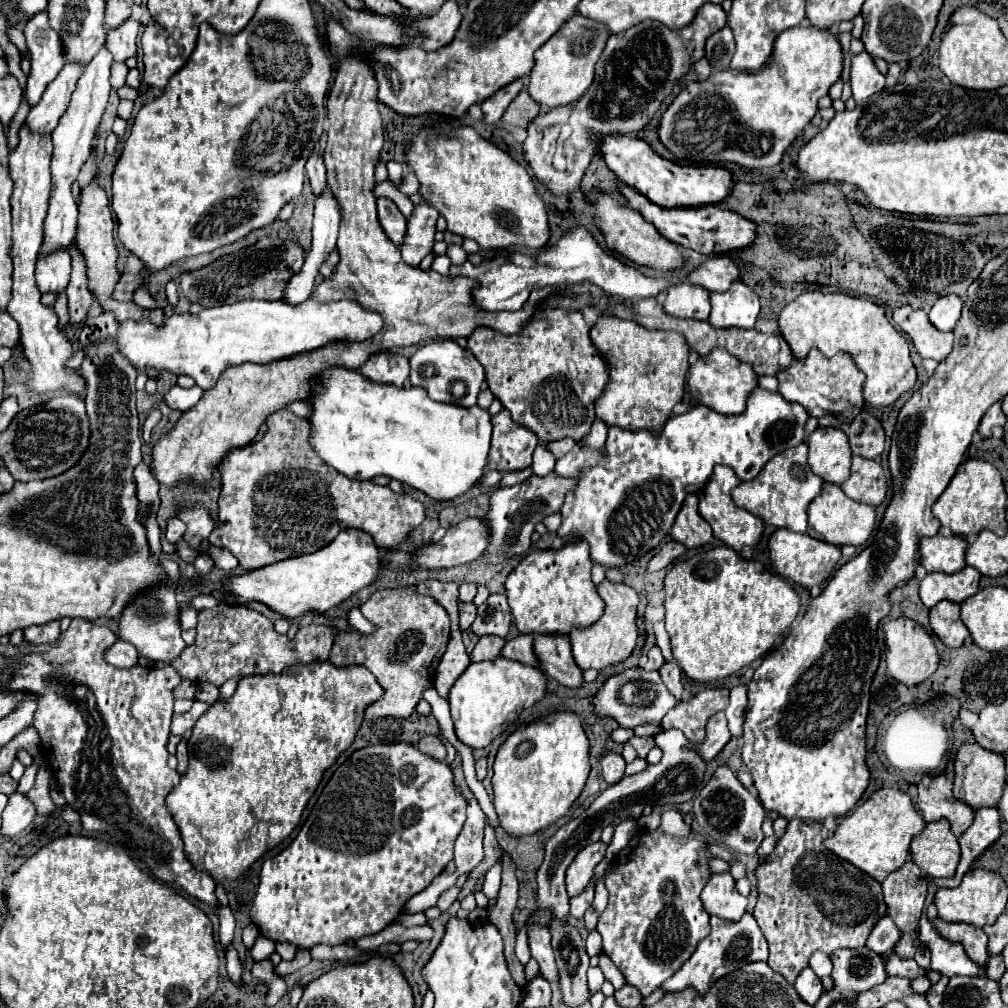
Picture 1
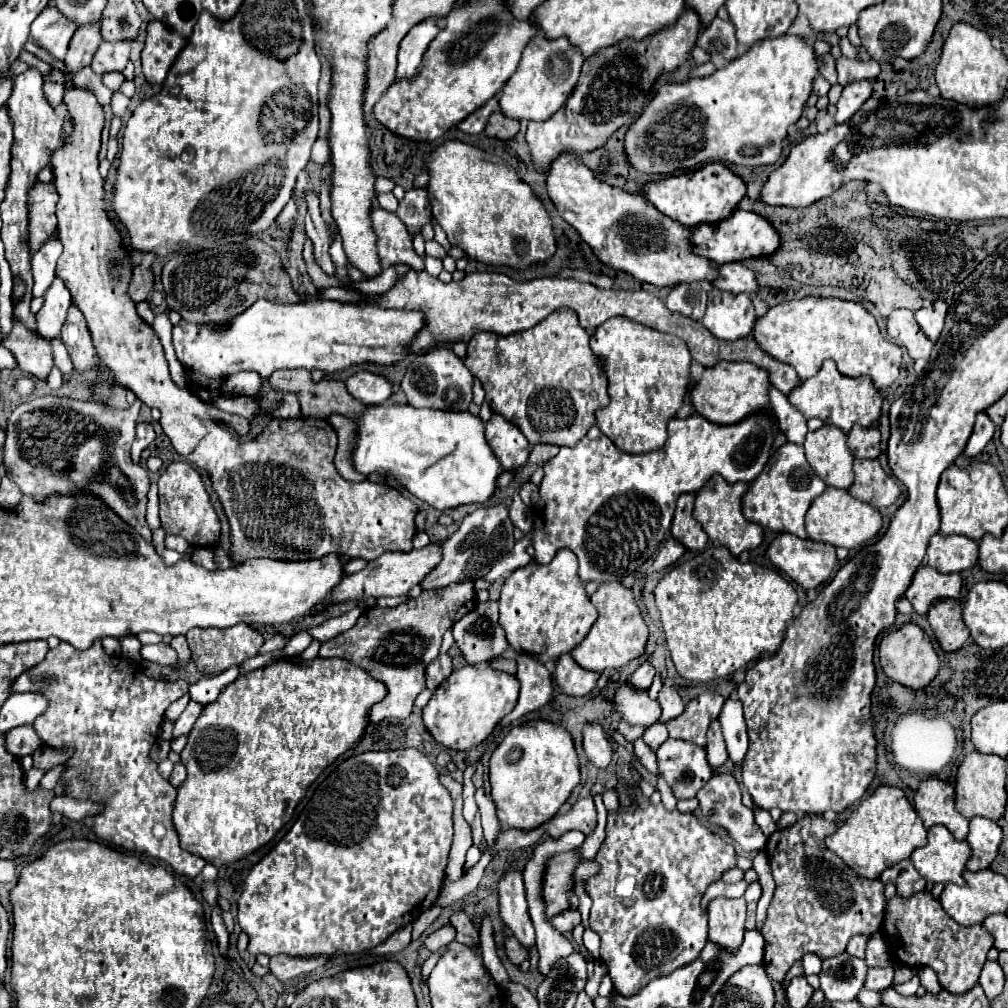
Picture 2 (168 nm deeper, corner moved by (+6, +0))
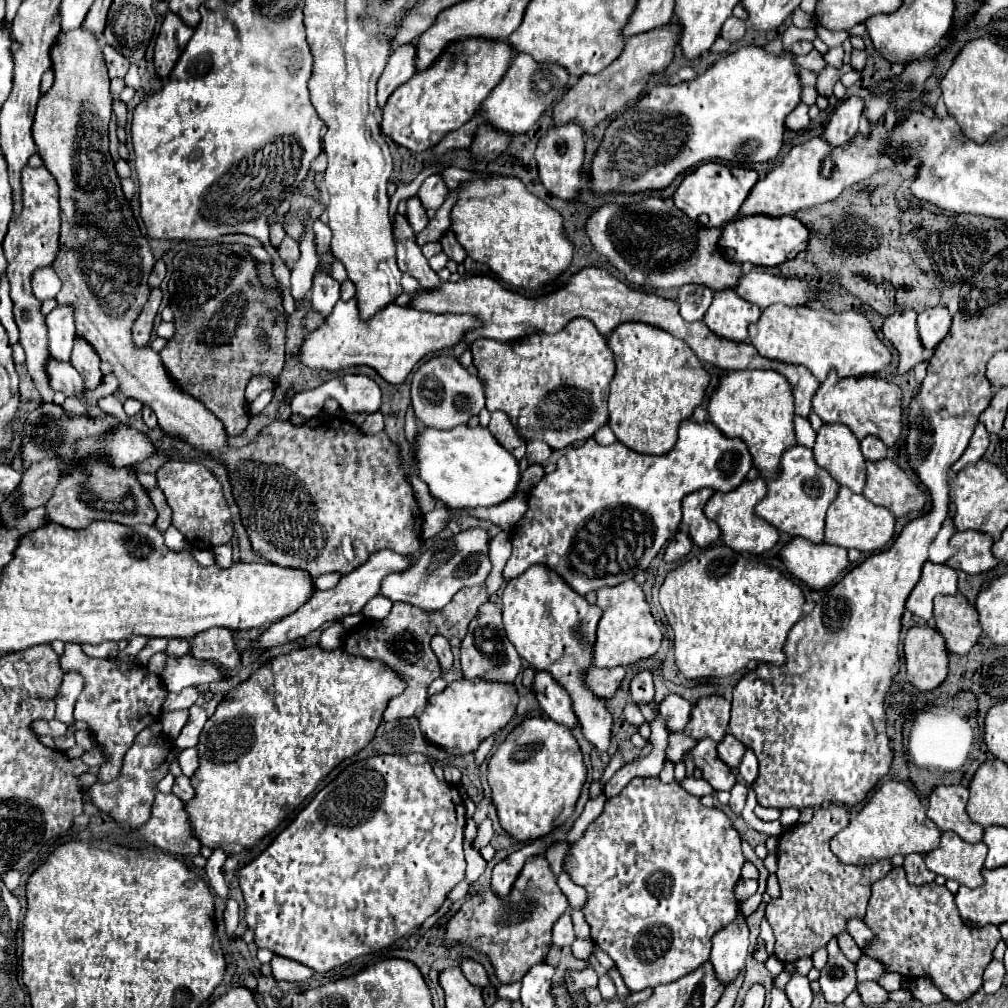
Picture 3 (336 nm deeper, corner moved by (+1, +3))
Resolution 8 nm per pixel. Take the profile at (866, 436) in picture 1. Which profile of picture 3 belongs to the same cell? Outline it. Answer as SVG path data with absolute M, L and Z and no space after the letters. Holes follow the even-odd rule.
M867 435L861 441L861 451L867 461L879 461L879 459L887 457L887 445L883 441L879 441L879 437L873 437L873 435Z

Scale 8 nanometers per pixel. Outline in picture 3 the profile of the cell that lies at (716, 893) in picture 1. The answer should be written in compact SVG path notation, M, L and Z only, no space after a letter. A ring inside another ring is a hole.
M737 911L737 917L713 935L711 963L721 981L733 981L739 971L745 967L749 955L749 927L743 911Z

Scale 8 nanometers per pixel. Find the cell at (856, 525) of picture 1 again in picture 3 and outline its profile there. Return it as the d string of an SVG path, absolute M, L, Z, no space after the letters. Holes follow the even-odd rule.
M839 487L837 499L829 505L825 519L825 541L843 549L859 549L863 553L873 553L885 549L895 533L895 517L889 509L877 507L863 495L853 493L847 487Z

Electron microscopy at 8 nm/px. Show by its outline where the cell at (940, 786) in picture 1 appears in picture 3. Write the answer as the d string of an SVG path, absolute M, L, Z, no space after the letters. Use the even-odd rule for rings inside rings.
M939 785L929 795L927 817L939 827L939 831L953 831L961 835L967 843L979 843L983 835L983 827L969 819L965 805L969 793L965 787L947 787Z

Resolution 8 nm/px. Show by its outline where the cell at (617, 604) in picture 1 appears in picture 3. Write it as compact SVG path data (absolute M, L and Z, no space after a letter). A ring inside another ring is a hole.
M629 579L617 587L601 587L597 591L597 607L601 607L603 615L597 625L597 641L593 647L595 667L631 665L639 659L651 657L659 649L663 635L651 615L643 589L635 581Z

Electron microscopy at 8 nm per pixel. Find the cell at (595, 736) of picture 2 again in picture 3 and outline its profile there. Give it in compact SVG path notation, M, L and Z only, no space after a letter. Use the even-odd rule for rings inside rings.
M533 565L521 577L511 579L503 591L503 623L509 641L531 667L549 671L555 681L567 689L573 699L573 711L583 725L585 739L595 745L597 751L605 753L611 745L613 717L603 699L585 691L581 685L581 671L591 667L599 619L601 609L587 603L579 593L573 593L573 589L545 565Z

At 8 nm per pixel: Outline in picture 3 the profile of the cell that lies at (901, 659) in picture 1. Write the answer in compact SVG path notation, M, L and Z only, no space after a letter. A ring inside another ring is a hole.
M911 627L903 651L907 679L919 691L933 691L947 677L947 647L937 629Z

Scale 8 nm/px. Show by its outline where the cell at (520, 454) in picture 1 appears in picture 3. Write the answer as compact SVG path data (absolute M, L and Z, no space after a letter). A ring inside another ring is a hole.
M501 411L491 413L489 431L515 459L521 461L525 457L525 441L517 435L517 431L513 429L513 425L511 425L509 417L505 417L505 413L501 413Z

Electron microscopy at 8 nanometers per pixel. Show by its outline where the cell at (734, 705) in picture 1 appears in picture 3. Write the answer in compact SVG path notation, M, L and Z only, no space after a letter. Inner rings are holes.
M745 747L745 755L741 759L741 765L739 765L739 773L743 775L743 779L751 785L757 777L757 757L753 755L753 749Z

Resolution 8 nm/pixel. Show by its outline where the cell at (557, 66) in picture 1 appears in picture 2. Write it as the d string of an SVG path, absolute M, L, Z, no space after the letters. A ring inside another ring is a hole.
M536 34L526 44L516 72L504 84L502 96L498 96L500 112L512 120L548 120L564 106L564 102L572 94L580 76L582 62L582 54L566 38L546 40L542 34Z

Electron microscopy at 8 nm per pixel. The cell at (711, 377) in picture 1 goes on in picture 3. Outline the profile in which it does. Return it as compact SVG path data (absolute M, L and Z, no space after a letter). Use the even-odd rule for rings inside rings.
M731 371L729 375L721 377L719 385L709 397L709 419L721 429L723 435L741 437L749 443L749 451L753 453L753 465L761 471L761 477L771 479L779 471L781 453L795 445L795 429L793 429L793 395L789 381L777 371Z

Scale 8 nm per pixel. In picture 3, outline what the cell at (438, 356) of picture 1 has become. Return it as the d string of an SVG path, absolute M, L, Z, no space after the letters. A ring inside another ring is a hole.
M439 355L425 361L413 373L411 405L417 419L421 419L425 425L433 425L437 429L453 429L455 425L467 423L473 415L479 415L479 411L485 407L485 391L481 379L471 375L455 357Z

